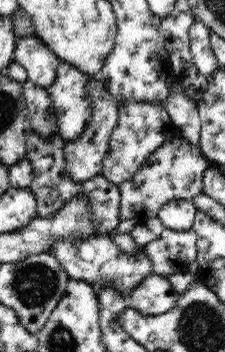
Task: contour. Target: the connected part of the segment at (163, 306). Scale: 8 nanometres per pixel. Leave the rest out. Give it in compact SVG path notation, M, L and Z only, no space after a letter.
M151 274L133 289L127 305L145 316L157 316L177 304L178 294L168 277Z

